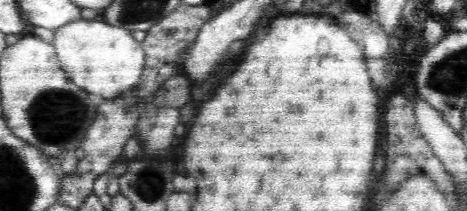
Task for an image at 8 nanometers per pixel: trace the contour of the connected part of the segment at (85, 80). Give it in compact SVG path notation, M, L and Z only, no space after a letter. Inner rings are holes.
M77 19L60 26L53 33L51 43L60 67L78 88L101 95L105 100L113 100L140 81L145 67L145 53L141 42L136 41L131 32L104 21Z

